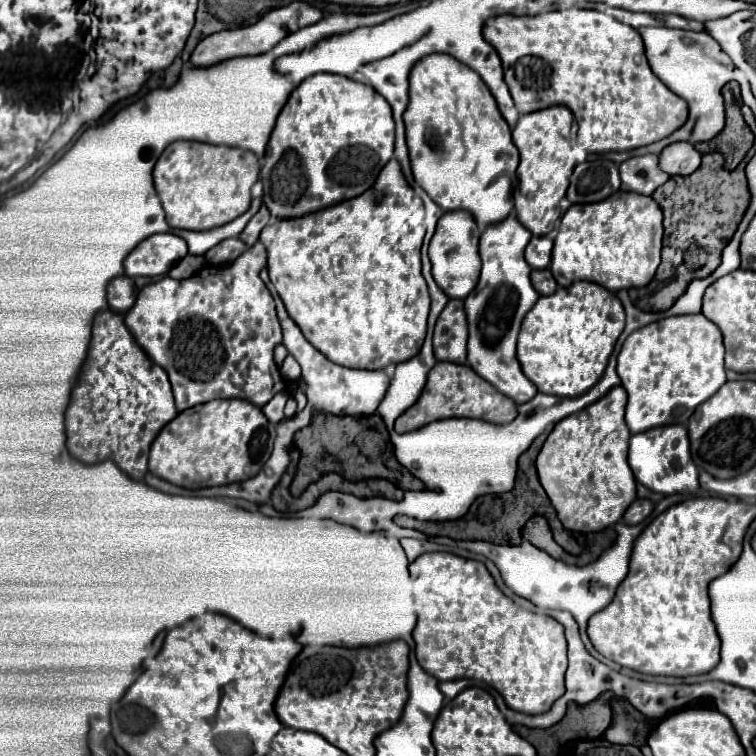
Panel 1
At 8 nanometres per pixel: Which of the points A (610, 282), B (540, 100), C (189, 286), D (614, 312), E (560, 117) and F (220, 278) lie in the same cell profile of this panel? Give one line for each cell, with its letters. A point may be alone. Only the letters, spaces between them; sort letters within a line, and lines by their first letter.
A
B
C F
D
E

